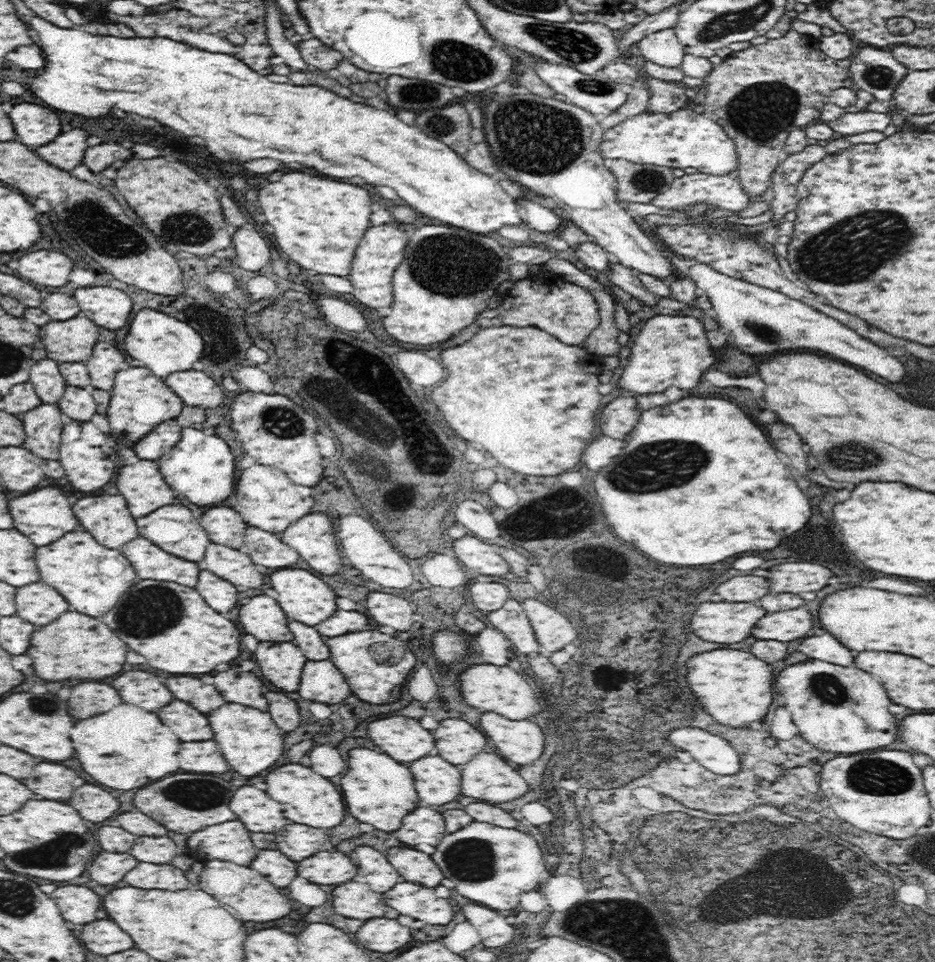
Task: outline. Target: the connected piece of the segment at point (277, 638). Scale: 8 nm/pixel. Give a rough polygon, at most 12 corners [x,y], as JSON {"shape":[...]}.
{"shape":[[254,596],[240,624],[260,642],[292,642],[278,600]]}

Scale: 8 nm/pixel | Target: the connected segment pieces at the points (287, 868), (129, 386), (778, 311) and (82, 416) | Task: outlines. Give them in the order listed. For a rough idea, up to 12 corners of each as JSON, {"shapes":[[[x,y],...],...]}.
{"shapes":[[[260,850],[252,868],[276,888],[296,878],[296,862],[278,850]],[[140,364],[110,392],[110,434],[132,448],[186,406]],[[700,262],[716,322],[750,358],[822,352],[888,382],[904,364],[806,302]],[[66,386],[56,404],[72,420],[88,422],[98,412],[92,390]]]}

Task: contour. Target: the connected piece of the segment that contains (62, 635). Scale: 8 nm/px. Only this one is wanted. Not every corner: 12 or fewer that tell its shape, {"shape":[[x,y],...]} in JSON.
{"shape":[[68,610],[30,638],[46,682],[122,674],[128,644]]}

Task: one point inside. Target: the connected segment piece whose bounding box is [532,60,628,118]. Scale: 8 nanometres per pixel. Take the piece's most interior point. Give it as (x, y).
(598, 94)

